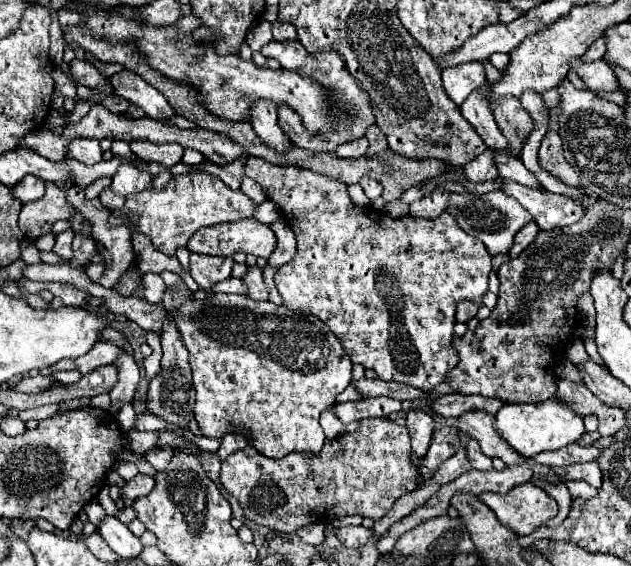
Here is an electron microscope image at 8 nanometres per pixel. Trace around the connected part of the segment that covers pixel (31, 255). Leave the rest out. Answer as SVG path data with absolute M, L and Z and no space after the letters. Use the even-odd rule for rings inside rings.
M24 239L24 241L20 243L20 251L22 251L22 261L24 261L24 263L40 263L38 249L36 249L36 245L34 245L30 239Z

